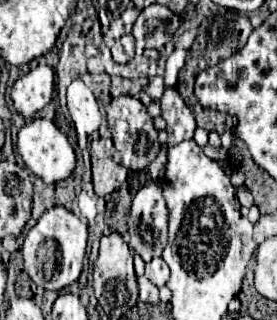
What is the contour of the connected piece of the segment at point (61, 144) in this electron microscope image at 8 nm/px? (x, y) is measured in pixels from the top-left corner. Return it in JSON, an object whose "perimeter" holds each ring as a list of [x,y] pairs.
{"perimeter":[[[45,118],[39,120],[31,120],[27,122],[17,136],[17,150],[25,162],[25,166],[37,176],[41,178],[45,184],[55,184],[61,180],[67,180],[73,170],[75,170],[75,152],[73,146],[69,144],[67,136],[51,122]]]}

